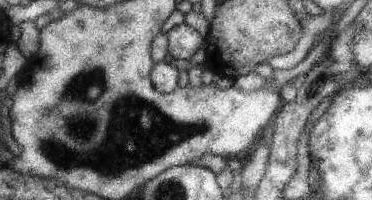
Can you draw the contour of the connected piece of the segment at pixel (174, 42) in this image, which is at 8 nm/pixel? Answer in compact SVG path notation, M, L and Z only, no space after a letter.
M184 22L166 32L167 54L173 59L189 60L198 49L204 46L204 39Z

